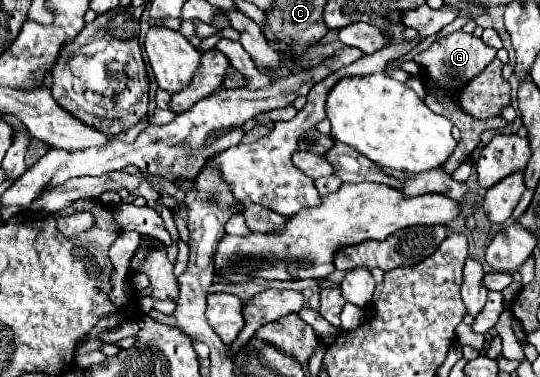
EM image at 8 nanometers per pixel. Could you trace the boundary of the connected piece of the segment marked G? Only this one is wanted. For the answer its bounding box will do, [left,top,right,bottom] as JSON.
[413,31,507,173]

